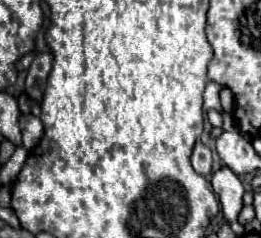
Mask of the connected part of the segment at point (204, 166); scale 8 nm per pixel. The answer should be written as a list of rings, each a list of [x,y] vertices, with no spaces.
[[[202,142],[194,144],[190,160],[192,160],[192,166],[194,166],[194,170],[198,174],[210,176],[210,172],[212,172],[212,154],[210,154],[210,150]]]

